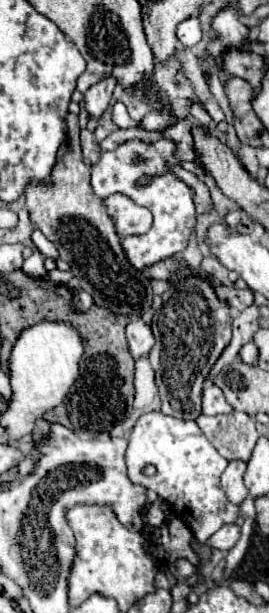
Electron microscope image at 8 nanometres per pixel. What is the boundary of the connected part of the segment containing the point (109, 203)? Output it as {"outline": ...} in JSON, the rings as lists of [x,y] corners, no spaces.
{"outline":[[[112,194],[104,198],[104,208],[114,220],[116,230],[122,238],[126,238],[128,234],[146,234],[152,226],[150,210],[138,206],[124,194]]]}

